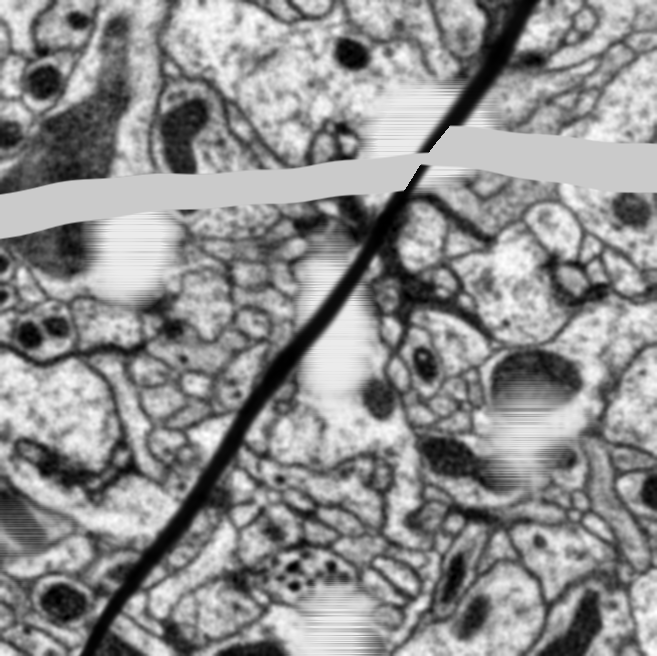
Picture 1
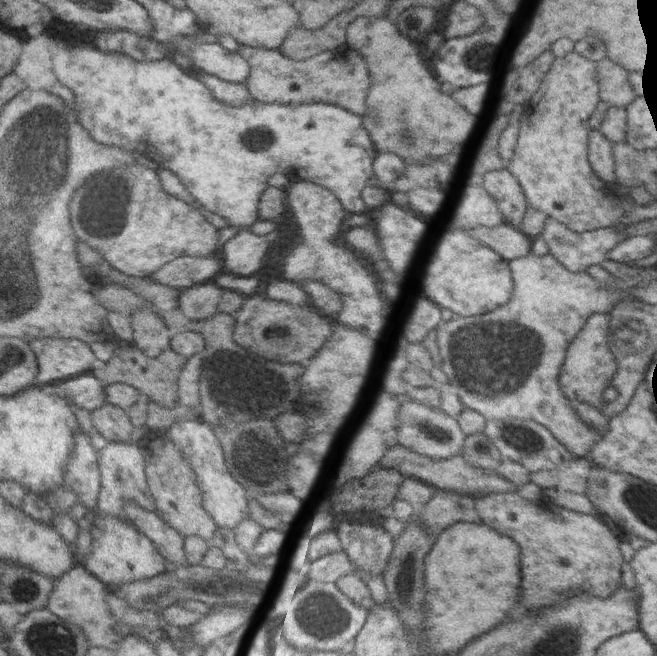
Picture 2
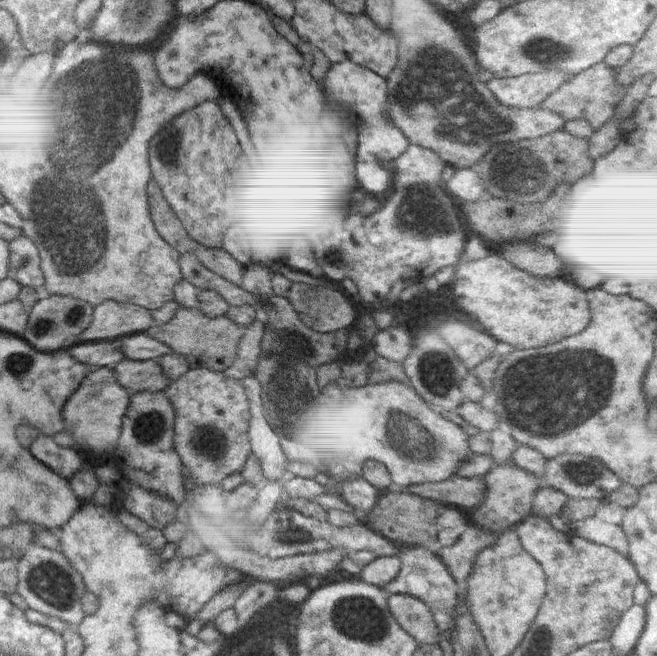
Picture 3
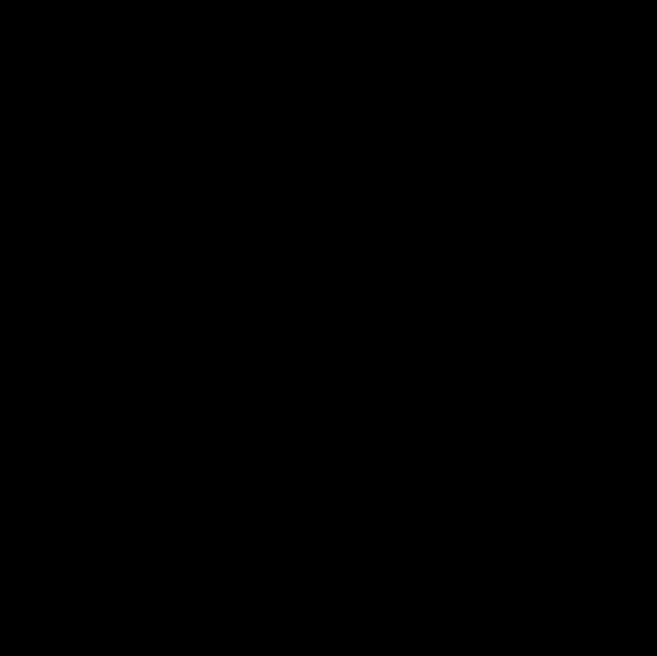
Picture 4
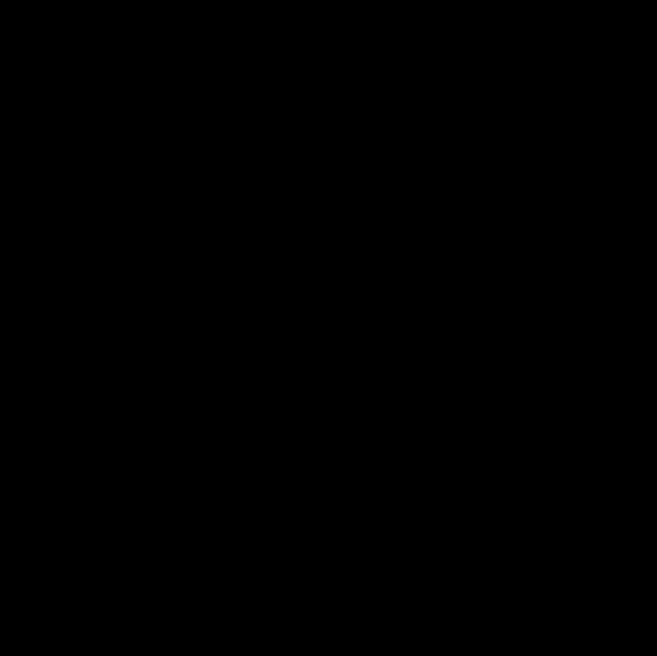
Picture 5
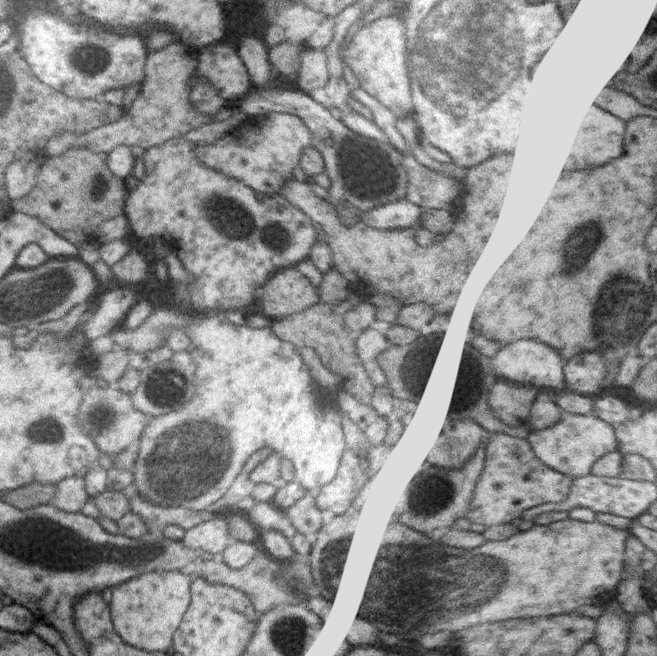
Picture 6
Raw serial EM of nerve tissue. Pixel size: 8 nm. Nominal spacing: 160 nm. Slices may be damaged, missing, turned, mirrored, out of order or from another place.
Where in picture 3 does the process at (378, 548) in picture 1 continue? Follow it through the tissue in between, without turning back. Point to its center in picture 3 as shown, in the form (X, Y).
(253, 568)

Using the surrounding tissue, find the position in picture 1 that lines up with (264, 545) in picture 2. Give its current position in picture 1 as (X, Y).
(258, 508)

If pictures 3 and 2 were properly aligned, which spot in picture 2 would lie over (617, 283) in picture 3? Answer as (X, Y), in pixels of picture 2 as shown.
(548, 255)

